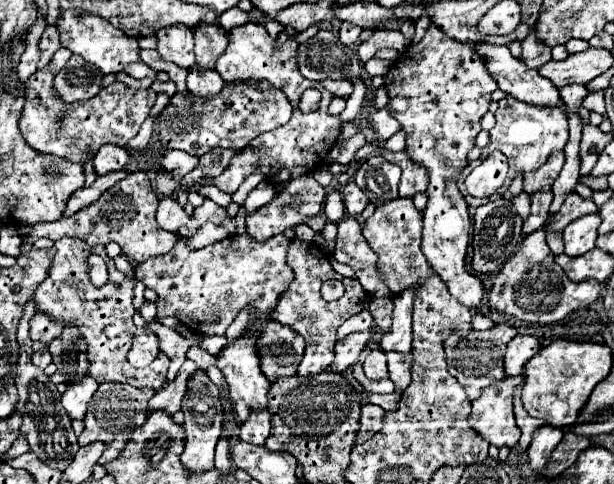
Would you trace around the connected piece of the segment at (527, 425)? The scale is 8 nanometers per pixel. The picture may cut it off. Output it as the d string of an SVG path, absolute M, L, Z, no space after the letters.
M522 384L516 388L516 398L514 398L514 414L516 414L516 422L518 422L518 428L522 430L522 436L520 436L520 448L522 452L526 452L526 448L530 446L530 440L532 440L532 434L536 428L540 428L544 422L536 420L536 418L530 418L528 412L524 410L522 406L522 400L520 400L520 390L522 390Z

